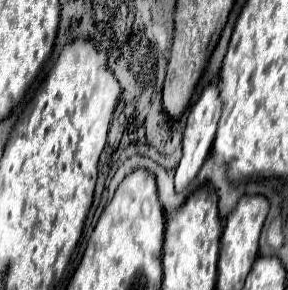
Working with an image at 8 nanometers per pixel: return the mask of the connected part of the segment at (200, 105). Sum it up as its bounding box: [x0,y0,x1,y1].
[175,84,223,192]

